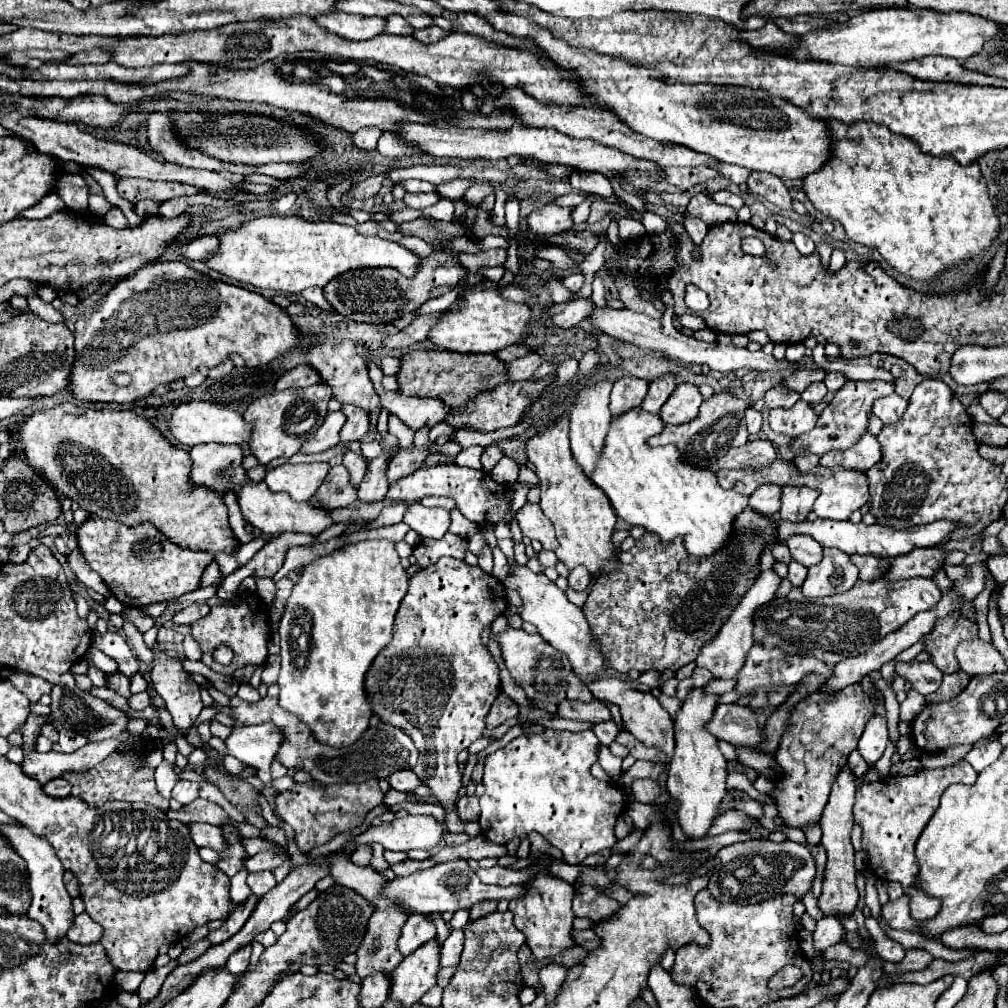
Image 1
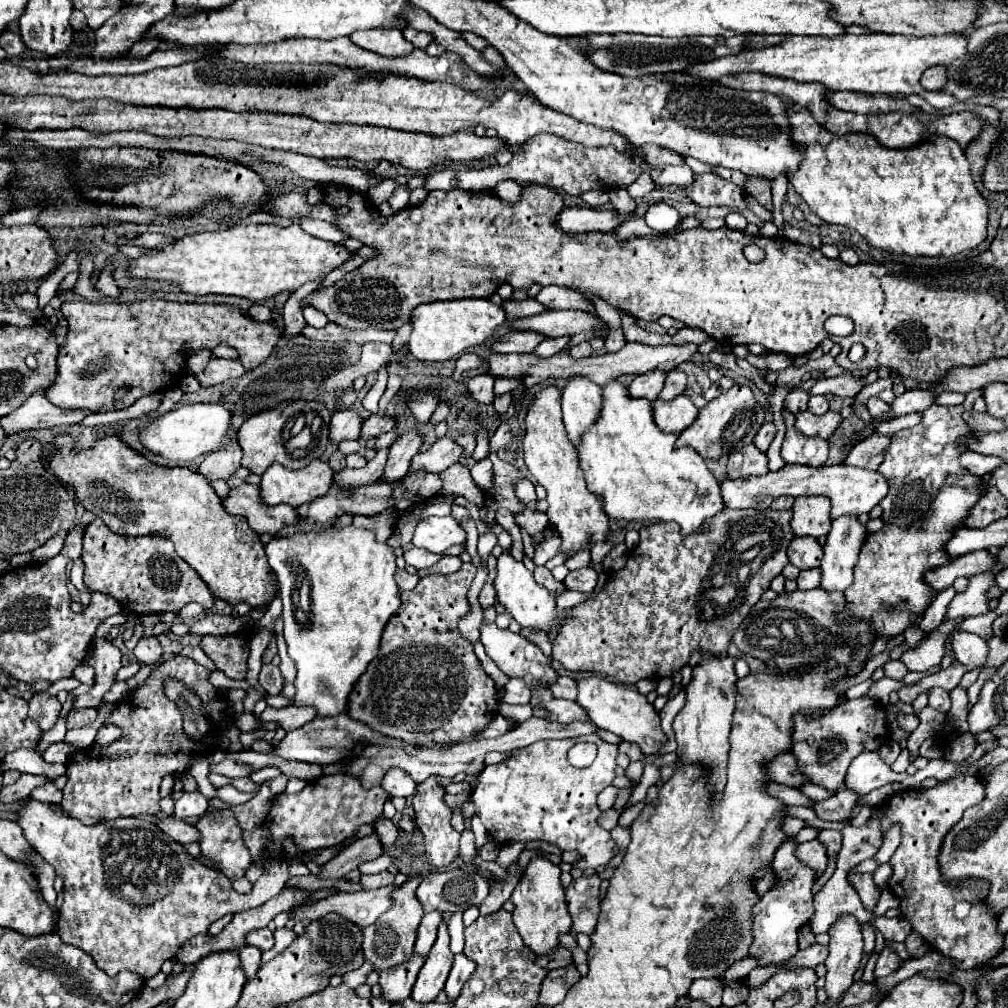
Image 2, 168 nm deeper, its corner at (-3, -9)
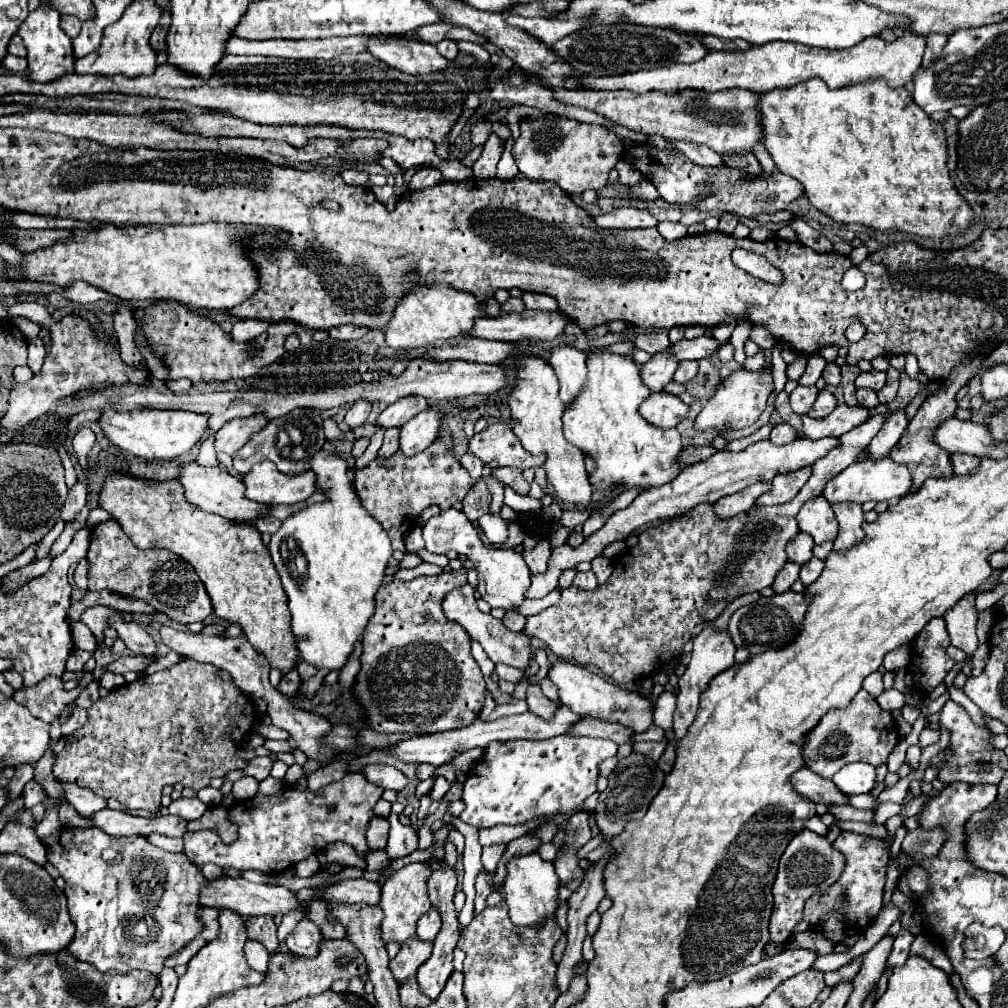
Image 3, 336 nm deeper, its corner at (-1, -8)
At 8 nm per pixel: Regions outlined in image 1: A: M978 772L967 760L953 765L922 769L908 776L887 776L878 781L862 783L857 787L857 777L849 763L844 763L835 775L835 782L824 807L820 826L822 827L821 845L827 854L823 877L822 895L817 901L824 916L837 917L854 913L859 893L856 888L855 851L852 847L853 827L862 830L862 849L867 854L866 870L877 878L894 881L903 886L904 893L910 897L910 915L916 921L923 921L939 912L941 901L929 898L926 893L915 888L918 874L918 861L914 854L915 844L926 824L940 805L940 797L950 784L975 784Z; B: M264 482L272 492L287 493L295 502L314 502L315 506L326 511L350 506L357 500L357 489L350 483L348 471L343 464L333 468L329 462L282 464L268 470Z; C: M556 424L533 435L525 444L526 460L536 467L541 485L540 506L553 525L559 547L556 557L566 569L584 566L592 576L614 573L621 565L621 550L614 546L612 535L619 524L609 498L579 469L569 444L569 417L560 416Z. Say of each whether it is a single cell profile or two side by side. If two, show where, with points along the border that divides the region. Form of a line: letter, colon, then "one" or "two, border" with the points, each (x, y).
A: two, border (858, 788), (854, 794), (852, 807), (852, 818), (856, 825)
B: two, border (331, 468), (315, 490), (312, 498), (306, 501)
C: one

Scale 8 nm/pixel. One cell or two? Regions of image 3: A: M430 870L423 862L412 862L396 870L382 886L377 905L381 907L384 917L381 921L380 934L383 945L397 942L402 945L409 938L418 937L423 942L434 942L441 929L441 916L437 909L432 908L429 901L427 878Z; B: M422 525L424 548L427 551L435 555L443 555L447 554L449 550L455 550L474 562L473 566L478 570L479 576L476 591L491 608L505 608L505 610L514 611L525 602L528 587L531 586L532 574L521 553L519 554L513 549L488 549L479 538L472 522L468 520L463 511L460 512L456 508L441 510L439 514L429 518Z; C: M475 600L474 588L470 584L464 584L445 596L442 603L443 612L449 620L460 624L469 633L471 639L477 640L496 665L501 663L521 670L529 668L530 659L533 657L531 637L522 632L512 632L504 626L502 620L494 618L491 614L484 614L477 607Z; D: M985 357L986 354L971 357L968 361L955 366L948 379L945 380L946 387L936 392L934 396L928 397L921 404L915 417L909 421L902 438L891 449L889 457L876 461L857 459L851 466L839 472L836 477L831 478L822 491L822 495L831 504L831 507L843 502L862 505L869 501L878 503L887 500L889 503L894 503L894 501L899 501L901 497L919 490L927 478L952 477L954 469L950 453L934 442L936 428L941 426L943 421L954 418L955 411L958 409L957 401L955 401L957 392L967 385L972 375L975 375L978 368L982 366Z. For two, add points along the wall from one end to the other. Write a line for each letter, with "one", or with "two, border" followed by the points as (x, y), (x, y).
A: two, border (431, 906), (416, 922), (416, 936)
B: one
C: one
D: two, border (888, 457), (897, 463), (902, 463), (909, 470), (911, 478), (909, 492)

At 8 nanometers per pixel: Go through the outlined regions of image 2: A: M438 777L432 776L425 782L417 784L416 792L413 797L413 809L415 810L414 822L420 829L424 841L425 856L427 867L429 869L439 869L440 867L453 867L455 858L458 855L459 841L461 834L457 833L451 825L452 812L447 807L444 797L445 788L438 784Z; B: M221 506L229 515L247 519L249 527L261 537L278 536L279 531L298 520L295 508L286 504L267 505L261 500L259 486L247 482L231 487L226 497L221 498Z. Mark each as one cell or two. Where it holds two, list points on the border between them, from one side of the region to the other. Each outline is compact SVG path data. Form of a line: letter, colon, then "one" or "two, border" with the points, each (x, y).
A: one
B: one

